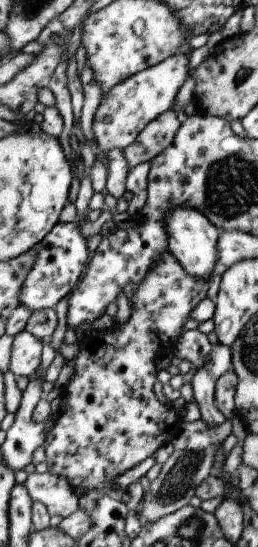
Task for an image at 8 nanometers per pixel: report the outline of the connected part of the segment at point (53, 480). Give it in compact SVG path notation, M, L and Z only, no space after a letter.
M48 471L28 473L23 485L32 502L41 502L50 517L57 516L65 519L80 504L77 500L78 496L65 480Z

